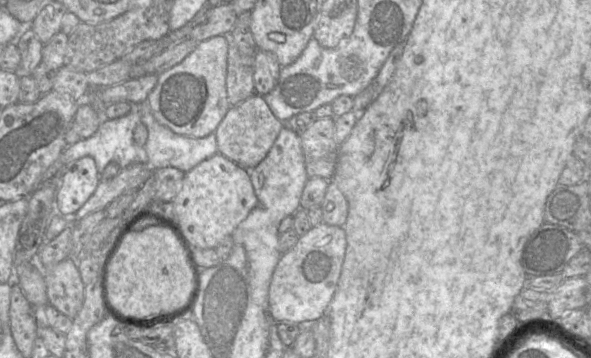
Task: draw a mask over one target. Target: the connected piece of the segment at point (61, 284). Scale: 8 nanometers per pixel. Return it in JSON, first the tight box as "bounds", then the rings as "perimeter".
{"bounds":[43,258,84,319],"perimeter":[[[66,258],[51,268],[43,269],[48,304],[55,307],[62,314],[73,319],[80,311],[84,301],[84,288],[76,260]]]}

